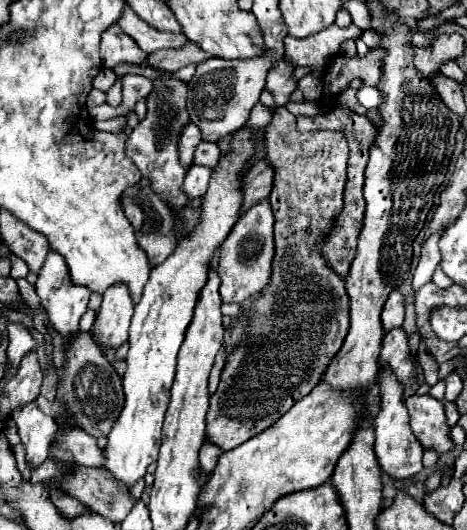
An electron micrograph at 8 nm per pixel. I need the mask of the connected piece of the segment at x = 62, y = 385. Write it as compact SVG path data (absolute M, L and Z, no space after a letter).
M45 318L45 326L53 340L53 366L55 366L59 380L57 380L57 398L53 402L39 398L39 408L45 414L53 416L55 410L59 410L55 402L63 398L67 406L71 408L71 414L75 414L75 426L83 428L93 438L105 438L111 432L115 418L119 418L123 410L123 382L119 374L109 364L109 360L103 356L101 348L95 344L89 332L79 330L77 334L67 338L67 342L63 342L63 338L59 338L55 330L51 330L49 318Z

